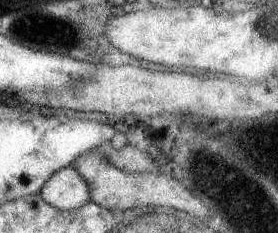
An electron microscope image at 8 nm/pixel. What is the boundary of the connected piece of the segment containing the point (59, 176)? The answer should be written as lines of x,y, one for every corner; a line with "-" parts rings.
65,166
54,171
40,188
40,196
46,204
58,210
70,210
88,202
90,188
74,168

